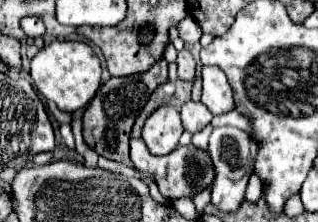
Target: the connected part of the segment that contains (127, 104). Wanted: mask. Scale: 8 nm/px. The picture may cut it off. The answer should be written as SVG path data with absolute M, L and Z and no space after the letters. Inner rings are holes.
M157 61L149 71L131 75L131 77L111 77L105 85L99 87L97 95L89 103L83 115L83 137L85 143L97 151L105 159L113 159L119 163L125 163L127 167L133 167L129 159L129 133L135 123L135 117L141 113L143 105L147 103L147 97L163 83L167 81L167 61Z

